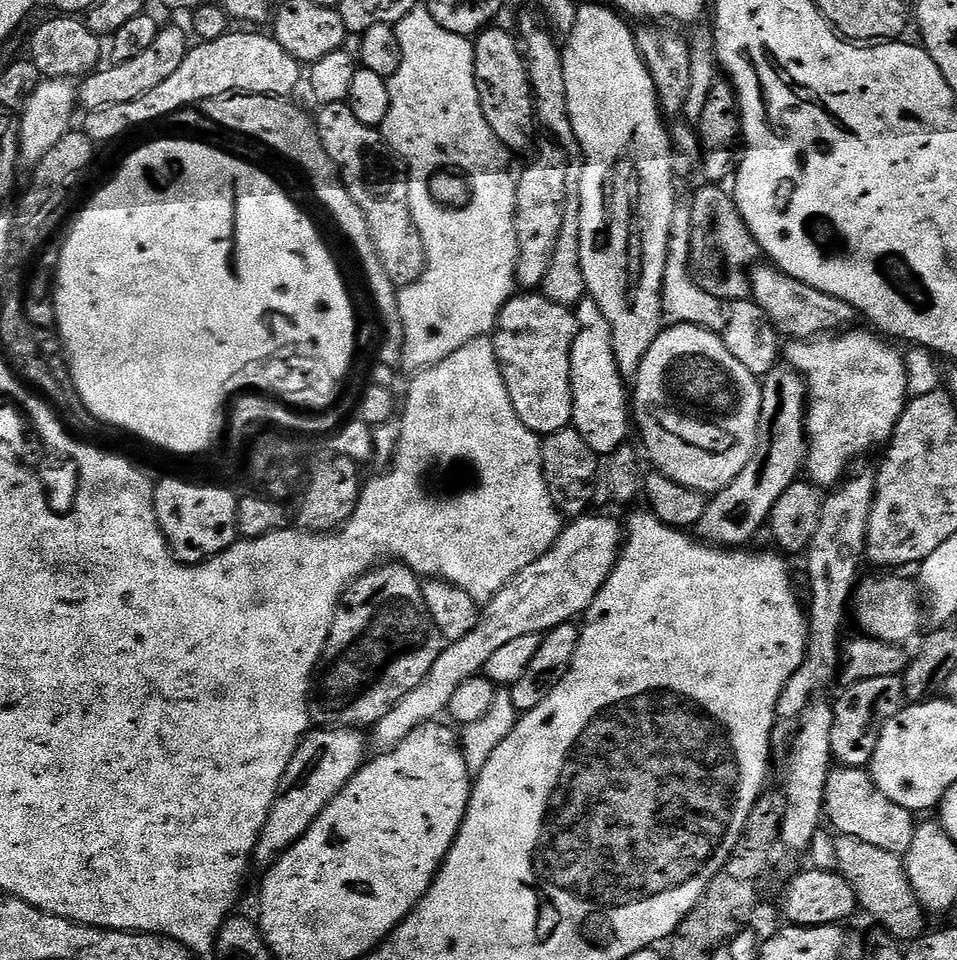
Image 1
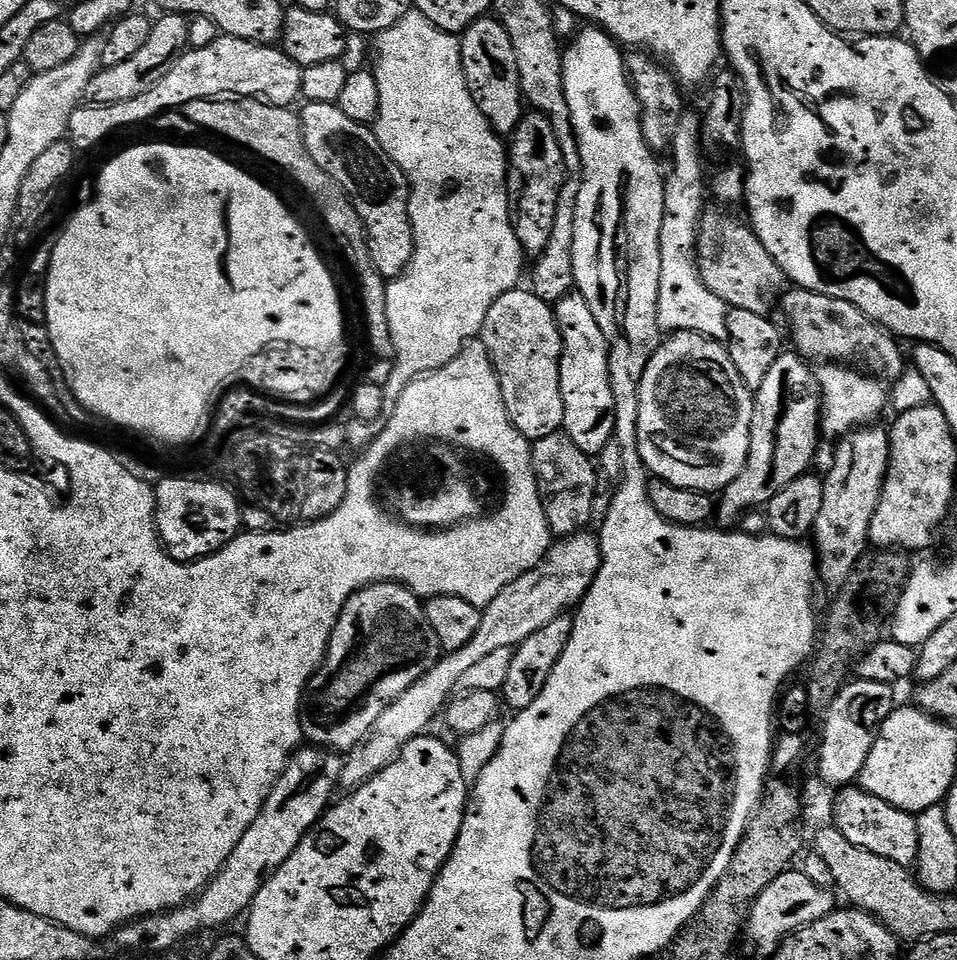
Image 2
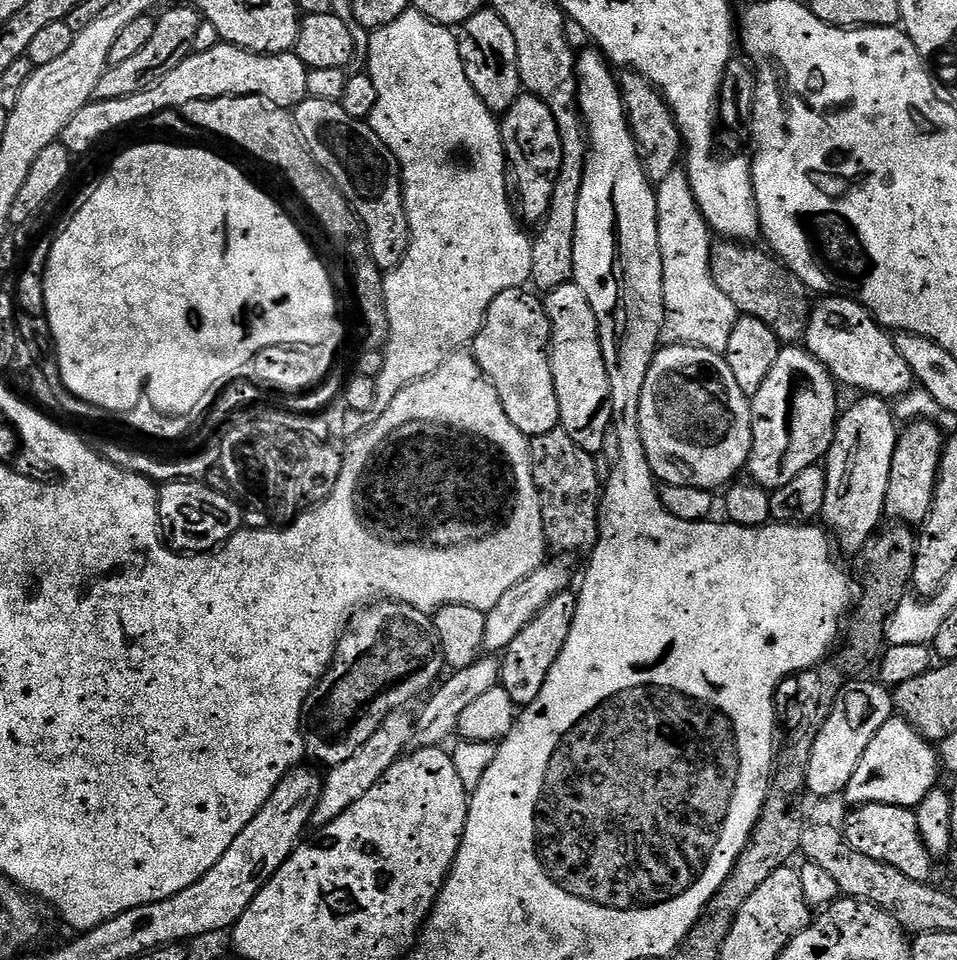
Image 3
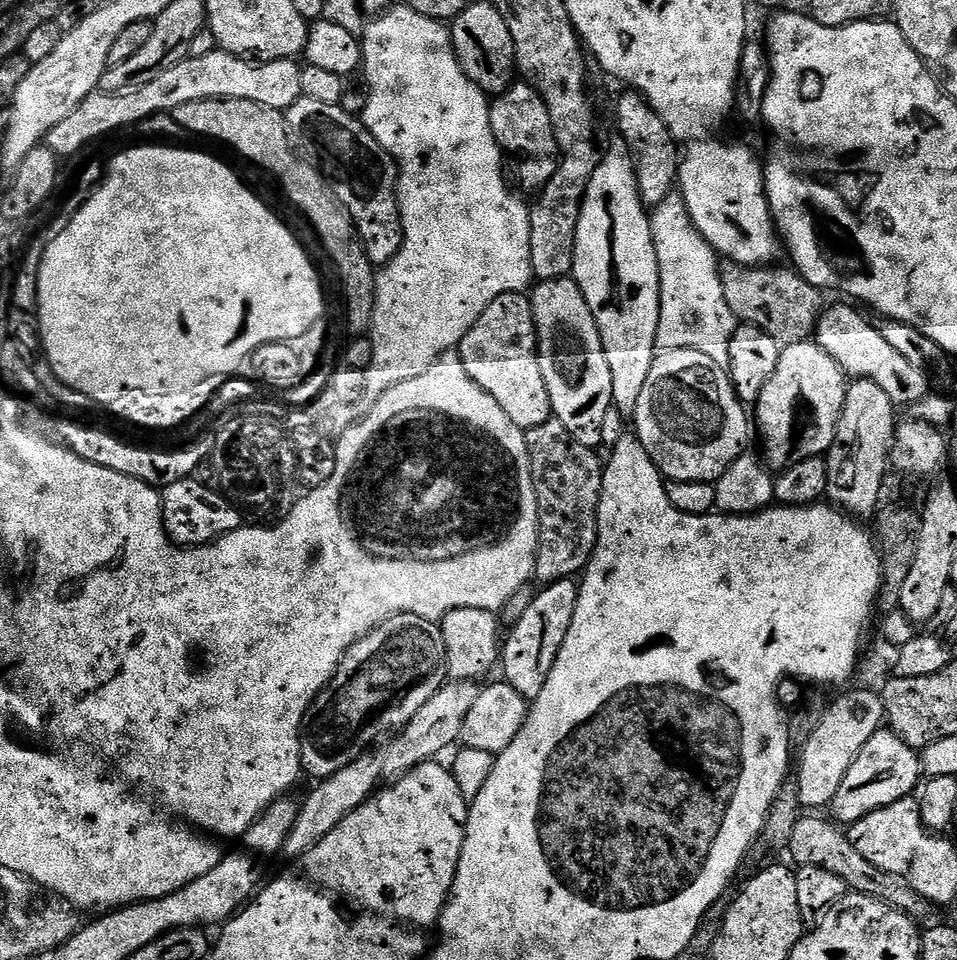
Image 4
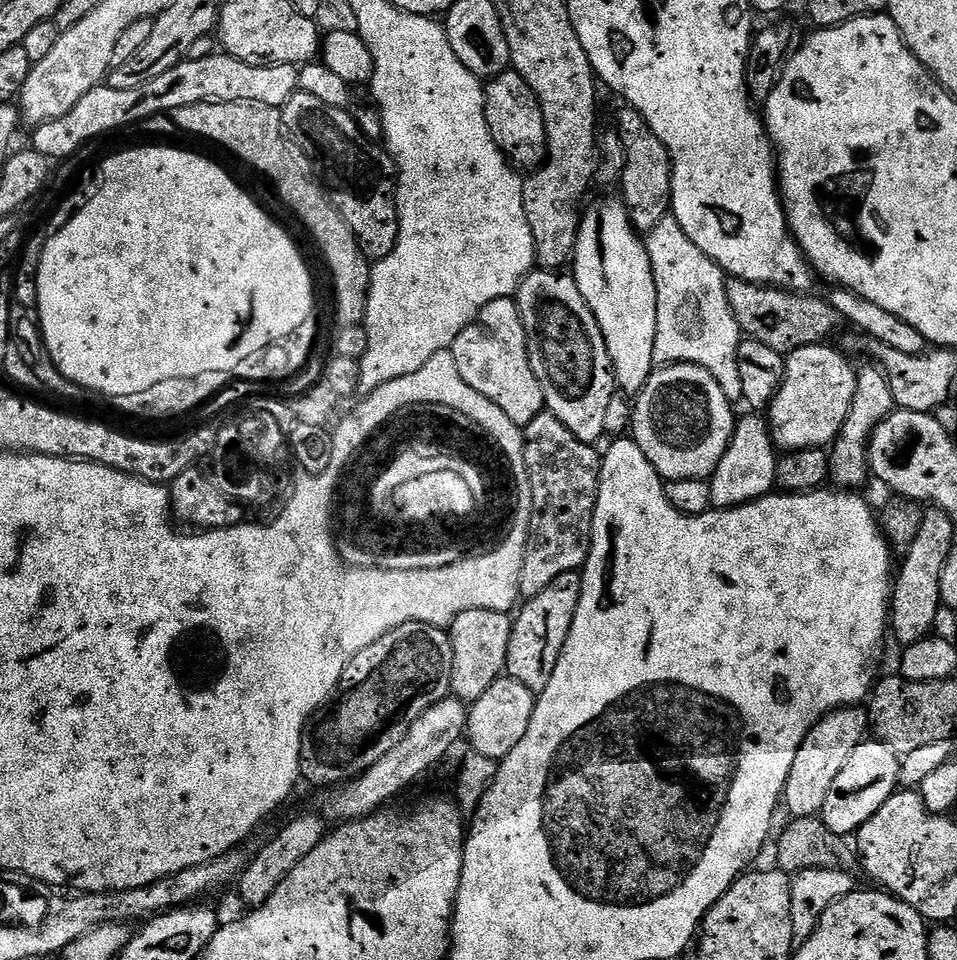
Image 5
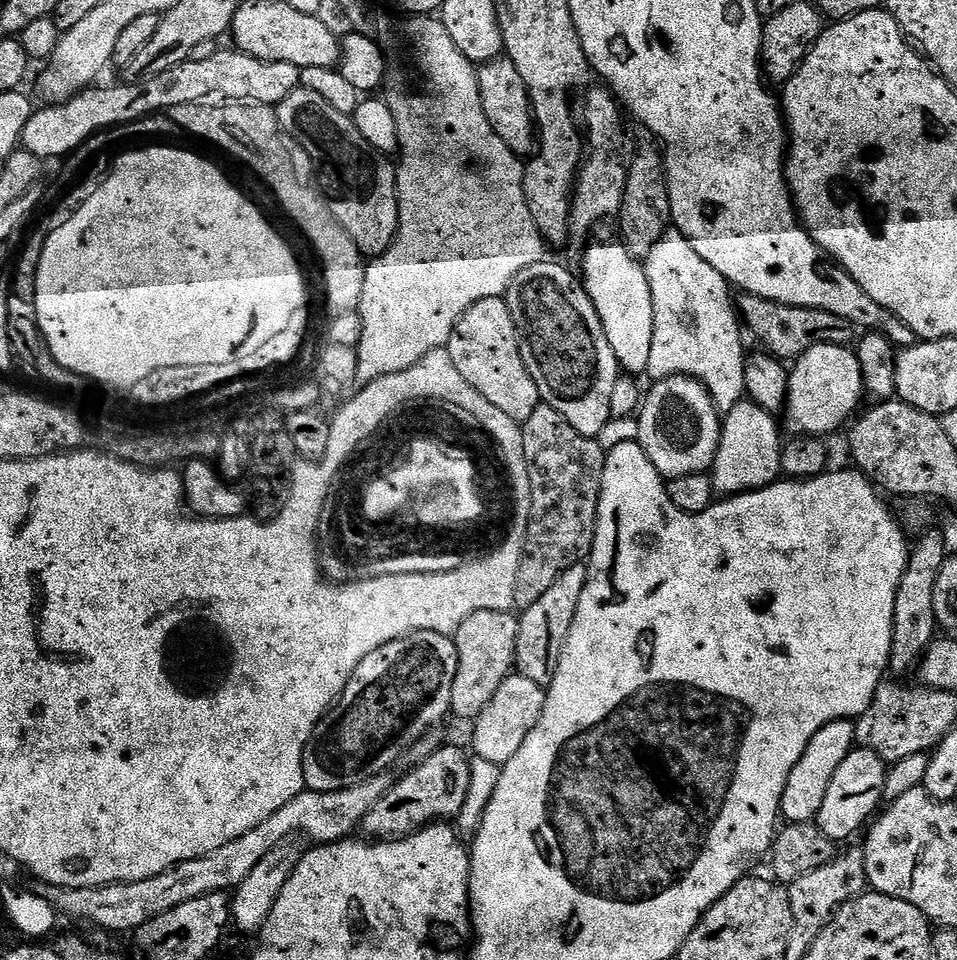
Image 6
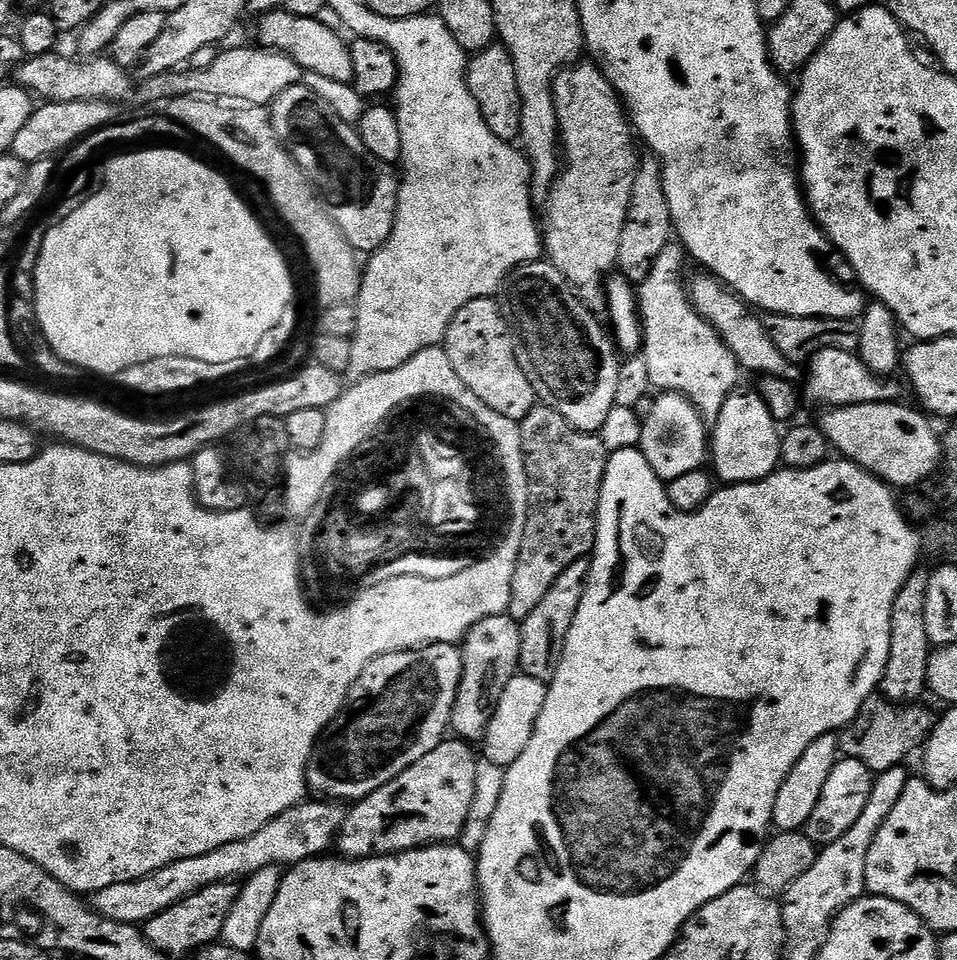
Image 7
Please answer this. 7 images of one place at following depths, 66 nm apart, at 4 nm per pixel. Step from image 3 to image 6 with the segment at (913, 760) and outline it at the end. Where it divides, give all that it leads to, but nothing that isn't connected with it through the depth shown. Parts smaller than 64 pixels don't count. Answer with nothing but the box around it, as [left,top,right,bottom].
[814,747,886,842]

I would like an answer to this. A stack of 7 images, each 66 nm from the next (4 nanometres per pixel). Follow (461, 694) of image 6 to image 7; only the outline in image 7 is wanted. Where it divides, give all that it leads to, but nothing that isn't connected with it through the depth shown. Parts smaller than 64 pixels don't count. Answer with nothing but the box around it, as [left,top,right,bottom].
[451,616,521,742]

